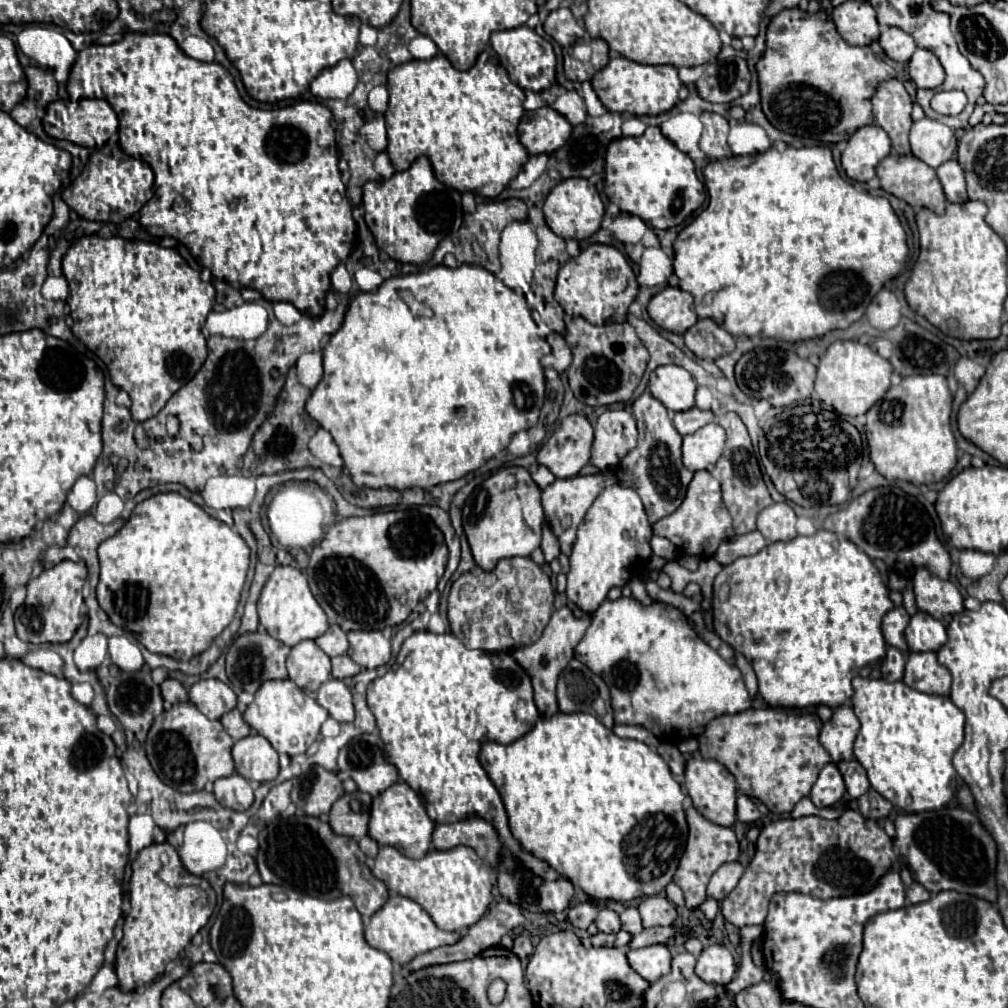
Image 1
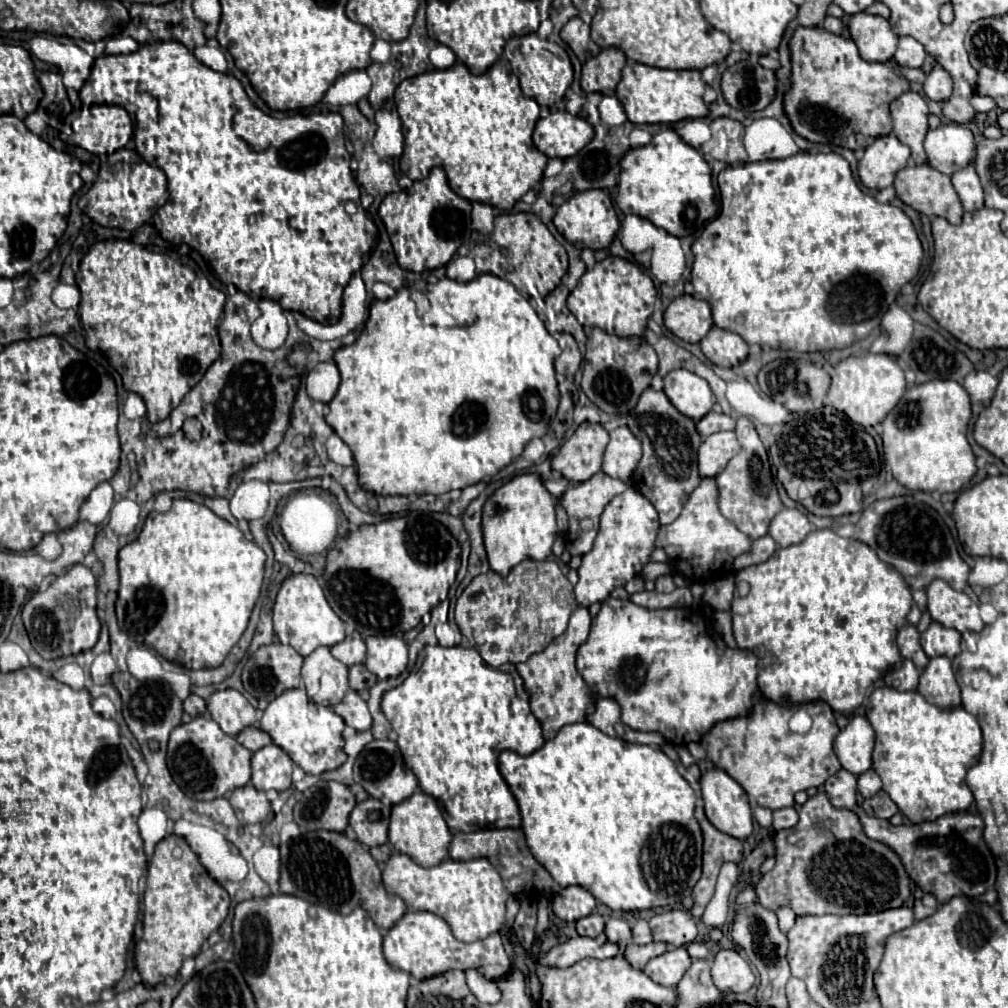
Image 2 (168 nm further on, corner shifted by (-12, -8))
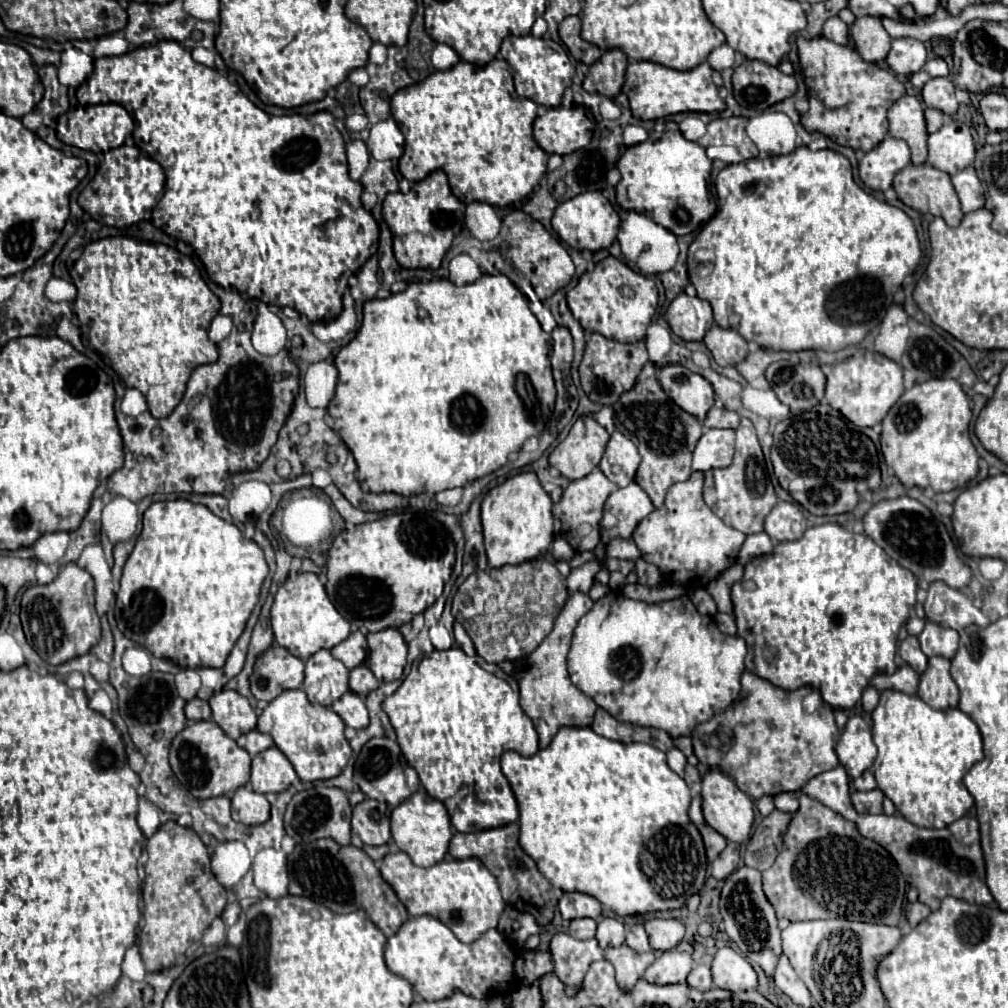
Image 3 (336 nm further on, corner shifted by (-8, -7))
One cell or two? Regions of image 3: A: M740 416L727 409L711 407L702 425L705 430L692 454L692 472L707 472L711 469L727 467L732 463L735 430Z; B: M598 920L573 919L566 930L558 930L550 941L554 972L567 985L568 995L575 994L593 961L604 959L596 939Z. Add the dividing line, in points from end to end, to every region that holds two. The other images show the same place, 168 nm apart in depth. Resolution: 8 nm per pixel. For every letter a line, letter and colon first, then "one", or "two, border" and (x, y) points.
A: two, border (705, 429), (707, 427), (733, 429)
B: two, border (566, 929), (569, 934), (577, 938), (595, 938)

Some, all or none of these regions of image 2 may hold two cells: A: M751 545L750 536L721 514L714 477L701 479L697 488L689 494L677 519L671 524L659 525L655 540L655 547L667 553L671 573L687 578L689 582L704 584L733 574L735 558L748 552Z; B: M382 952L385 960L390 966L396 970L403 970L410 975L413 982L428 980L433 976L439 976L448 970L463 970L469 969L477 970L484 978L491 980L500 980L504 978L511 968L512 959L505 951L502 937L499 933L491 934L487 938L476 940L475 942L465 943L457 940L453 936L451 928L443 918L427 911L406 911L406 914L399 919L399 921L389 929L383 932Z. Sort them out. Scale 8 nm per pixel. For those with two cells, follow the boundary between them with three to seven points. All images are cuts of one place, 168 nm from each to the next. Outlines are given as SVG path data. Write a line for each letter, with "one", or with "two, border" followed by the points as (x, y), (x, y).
A: one
B: one

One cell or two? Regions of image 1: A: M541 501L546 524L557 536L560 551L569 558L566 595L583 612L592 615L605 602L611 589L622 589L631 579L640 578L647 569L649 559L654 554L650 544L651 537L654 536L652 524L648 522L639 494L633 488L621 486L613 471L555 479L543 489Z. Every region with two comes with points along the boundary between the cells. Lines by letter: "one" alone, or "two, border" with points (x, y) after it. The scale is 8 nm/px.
A: two, border (617, 483), (608, 484), (586, 510), (584, 517), (577, 526), (575, 539), (568, 557)

